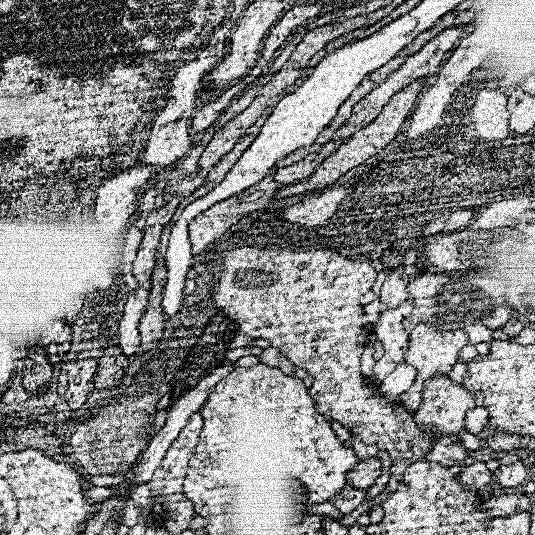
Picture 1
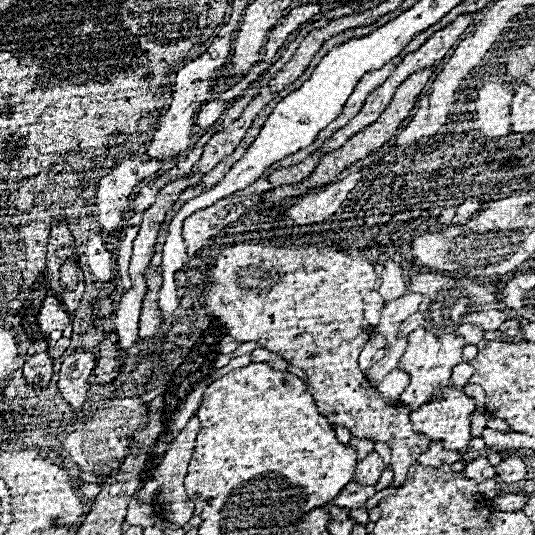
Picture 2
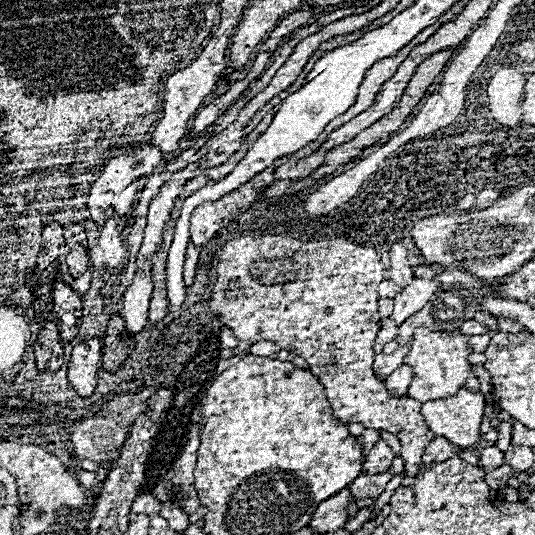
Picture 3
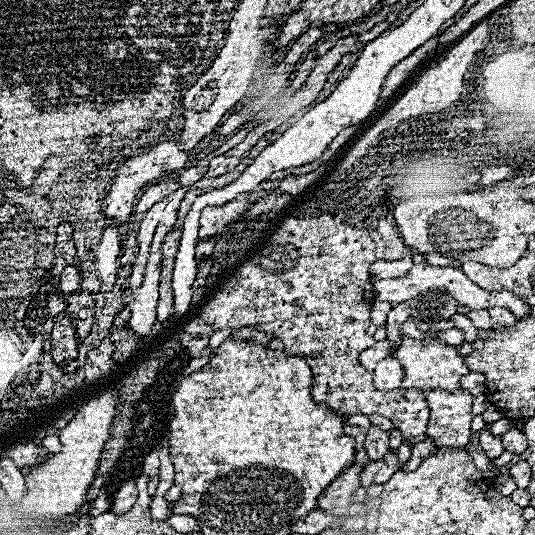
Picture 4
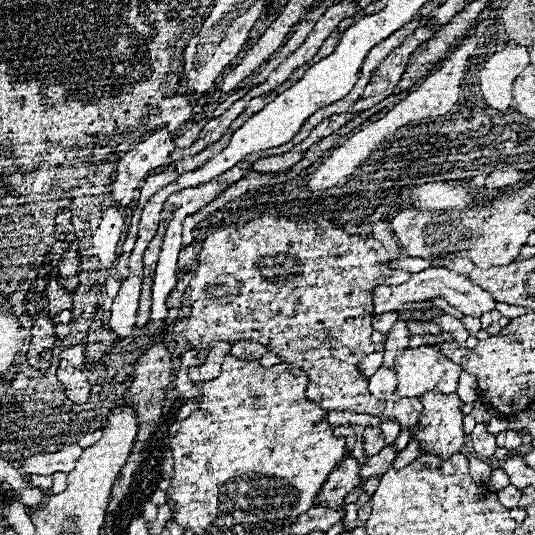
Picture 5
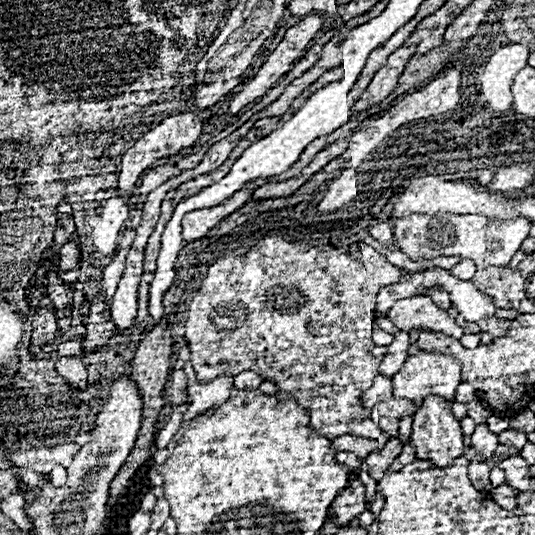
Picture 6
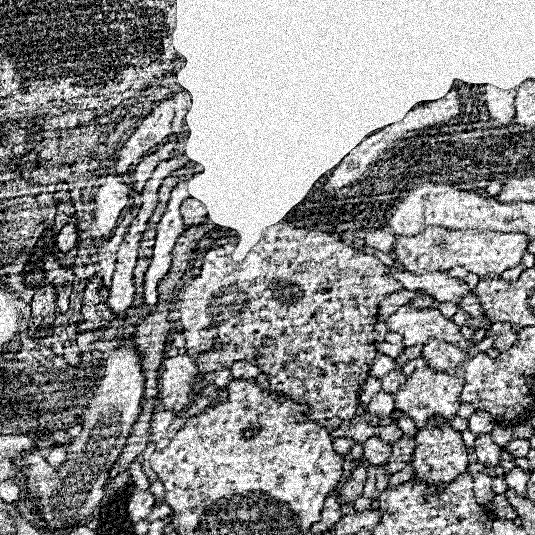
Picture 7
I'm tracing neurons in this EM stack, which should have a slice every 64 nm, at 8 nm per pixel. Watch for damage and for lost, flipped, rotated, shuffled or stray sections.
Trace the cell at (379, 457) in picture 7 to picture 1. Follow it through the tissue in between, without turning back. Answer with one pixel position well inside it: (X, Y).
(365, 476)

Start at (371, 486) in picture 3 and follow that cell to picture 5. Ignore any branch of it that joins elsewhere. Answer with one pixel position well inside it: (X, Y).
(377, 466)

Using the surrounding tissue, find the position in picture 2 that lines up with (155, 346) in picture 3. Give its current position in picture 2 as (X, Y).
(145, 353)

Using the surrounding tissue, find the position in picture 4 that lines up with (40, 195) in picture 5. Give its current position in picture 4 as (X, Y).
(39, 203)

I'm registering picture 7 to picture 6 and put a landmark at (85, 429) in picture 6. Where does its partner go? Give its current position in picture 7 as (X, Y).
(83, 417)

